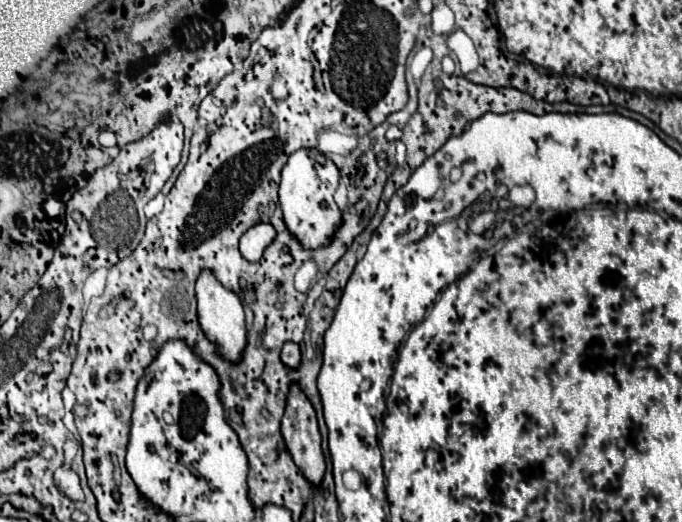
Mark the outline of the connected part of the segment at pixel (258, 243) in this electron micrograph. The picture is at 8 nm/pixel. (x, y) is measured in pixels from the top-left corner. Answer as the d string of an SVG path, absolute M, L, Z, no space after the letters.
M258 223L252 229L248 229L242 235L242 239L240 239L240 253L242 253L242 257L246 261L250 261L250 263L258 261L262 257L264 249L272 243L274 235L276 233L274 233L270 223Z

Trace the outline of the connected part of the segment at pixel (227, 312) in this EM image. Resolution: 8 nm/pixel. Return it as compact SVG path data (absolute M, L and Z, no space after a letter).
M210 271L200 273L196 281L196 299L198 299L198 323L206 339L210 339L210 343L218 347L218 355L230 359L230 363L238 363L238 359L242 359L242 351L246 349L246 323L242 299L230 289L222 287Z

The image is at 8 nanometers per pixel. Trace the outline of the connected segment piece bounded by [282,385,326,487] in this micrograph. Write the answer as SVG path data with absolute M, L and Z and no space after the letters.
M298 385L290 387L290 397L288 397L288 405L286 405L286 413L282 419L282 435L286 441L286 447L296 463L296 467L306 475L308 483L312 483L314 487L320 487L324 471L326 471L326 463L324 463L324 455L320 449L320 431L318 431L318 423L316 423L316 413L314 407L310 405L310 401L306 399L306 395L298 389Z

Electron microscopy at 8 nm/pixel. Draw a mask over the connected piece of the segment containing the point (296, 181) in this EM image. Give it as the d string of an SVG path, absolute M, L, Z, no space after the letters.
M300 149L288 157L288 163L282 169L278 199L286 229L294 235L294 239L298 239L298 243L302 243L302 247L326 247L334 231L342 225L342 211L334 201L334 191L339 184L338 168L318 149Z

